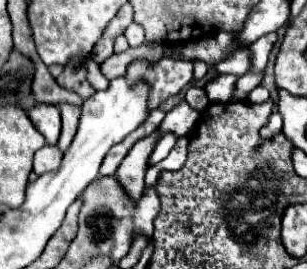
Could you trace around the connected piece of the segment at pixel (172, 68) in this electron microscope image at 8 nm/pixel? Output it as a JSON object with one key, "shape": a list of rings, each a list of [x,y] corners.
{"shape":[[[163,54],[157,62],[133,60],[127,68],[127,78],[151,78],[151,110],[157,108],[165,98],[177,94],[193,78],[193,64],[175,60]]]}

